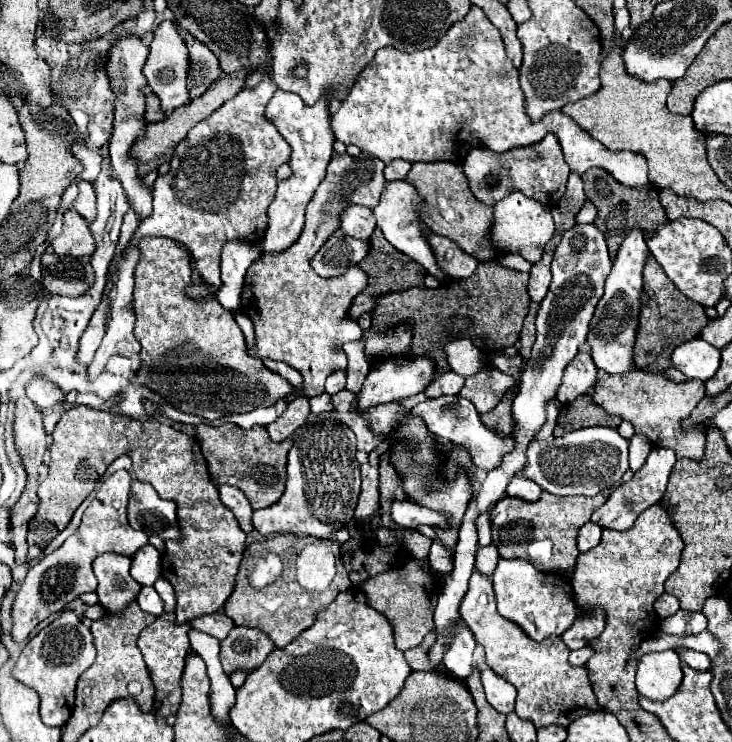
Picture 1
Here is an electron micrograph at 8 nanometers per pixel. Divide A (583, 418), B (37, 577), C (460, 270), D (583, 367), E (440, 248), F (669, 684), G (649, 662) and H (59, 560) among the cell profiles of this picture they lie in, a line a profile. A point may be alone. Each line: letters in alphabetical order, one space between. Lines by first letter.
A
B H
C E
D
F G

